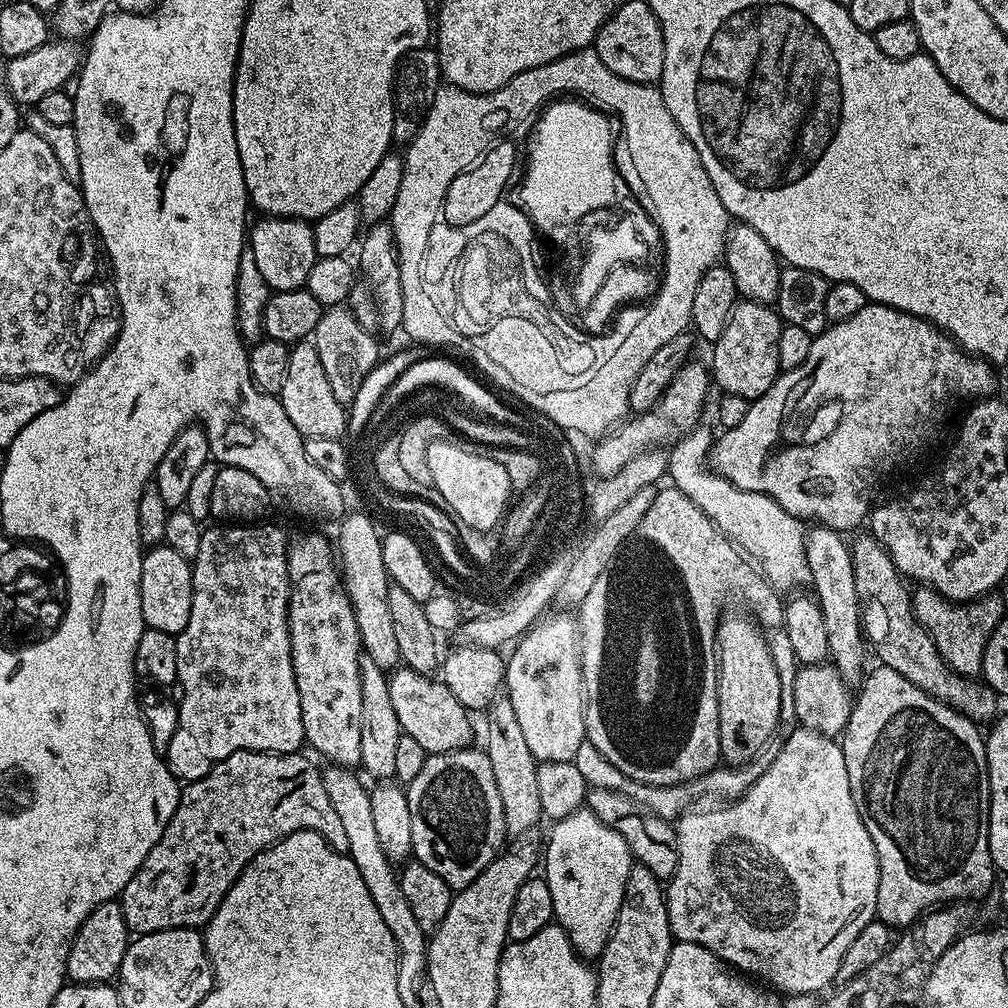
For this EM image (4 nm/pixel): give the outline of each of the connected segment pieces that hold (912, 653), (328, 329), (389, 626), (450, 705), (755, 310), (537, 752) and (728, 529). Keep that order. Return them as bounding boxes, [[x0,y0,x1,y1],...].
[[851,534,998,722],[314,304,382,406],[334,513,401,670],[388,666,473,754],[710,299,782,402],[504,615,586,764],[692,470,810,590]]

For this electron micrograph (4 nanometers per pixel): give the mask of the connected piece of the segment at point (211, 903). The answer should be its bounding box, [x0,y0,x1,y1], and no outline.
[118,752,347,934]

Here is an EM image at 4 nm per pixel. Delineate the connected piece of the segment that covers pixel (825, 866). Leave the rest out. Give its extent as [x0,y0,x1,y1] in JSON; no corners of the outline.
[666,726,878,996]

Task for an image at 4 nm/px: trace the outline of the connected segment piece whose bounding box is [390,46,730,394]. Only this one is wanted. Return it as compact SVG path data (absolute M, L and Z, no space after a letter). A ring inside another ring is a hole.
M595 47L581 48L580 51L566 54L546 66L526 70L515 76L510 84L493 92L481 94L451 86L437 87L431 104L427 105L425 112L428 113L425 116L423 113L421 126L403 153L402 186L398 190L398 202L394 202L390 217L396 239L396 254L400 257L402 308L406 308L406 314L432 314L432 308L435 308L437 316L440 316L445 327L448 327L446 292L450 292L450 282L458 282L460 278L460 272L450 272L450 268L462 250L462 224L474 220L476 216L494 207L492 198L452 200L451 184L456 177L460 178L464 174L464 165L474 156L474 152L462 146L462 124L480 124L480 137L485 140L486 145L480 150L482 166L479 171L486 174L495 168L504 170L511 166L512 146L520 140L520 136L538 136L546 114L554 106L564 104L610 107L618 112L622 120L628 120L628 144L632 144L628 152L632 152L632 160L620 160L616 172L626 185L627 191L636 195L635 203L652 215L652 220L660 227L660 236L664 239L664 276L659 281L664 292L660 292L660 304L656 304L656 308L648 312L648 320L644 320L644 324L640 324L639 328L632 332L624 347L604 365L600 375L586 386L586 390L619 390L622 394L627 394L632 380L642 374L642 366L646 366L646 362L650 362L650 358L654 358L654 354L658 354L658 350L666 346L670 338L674 338L691 325L694 292L698 290L698 282L702 282L702 274L716 265L724 255L724 242L730 231L730 217L702 166L702 158L698 158L698 150L694 150L686 134L682 134L678 122L674 122L670 110L666 110L666 102L660 96L659 87L618 78L618 74L602 66L602 58L598 58ZM500 110L504 110L505 120L496 128L496 117L499 116Z

